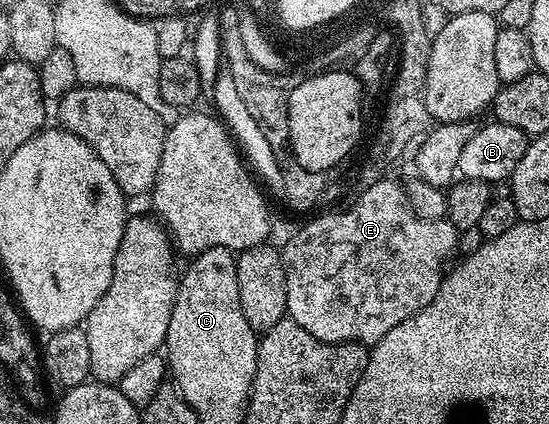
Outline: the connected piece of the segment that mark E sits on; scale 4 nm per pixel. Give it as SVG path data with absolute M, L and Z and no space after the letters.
M380 178L375 183L366 185L362 190L364 192L356 198L352 208L347 208L344 212L331 212L328 216L319 216L316 220L309 221L304 228L296 227L291 233L291 241L282 245L281 248L285 286L287 287L287 316L293 322L297 322L297 326L301 326L301 330L309 330L309 334L313 334L313 338L326 344L350 342L370 346L379 340L384 340L386 336L391 334L393 326L405 322L405 318L417 314L422 308L429 306L429 302L433 302L433 298L437 298L437 290L445 275L443 263L446 262L447 255L455 248L457 230L451 225L451 221L446 218L442 220L421 218L407 203L407 194L402 183L398 184L395 180Z

